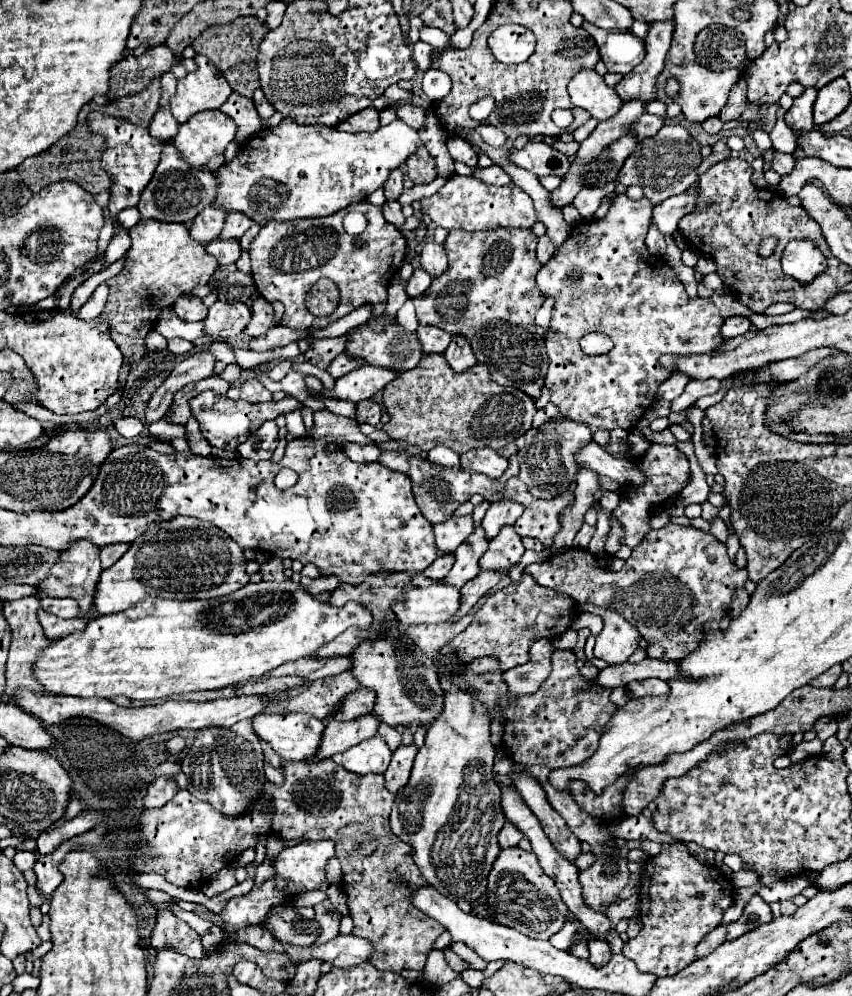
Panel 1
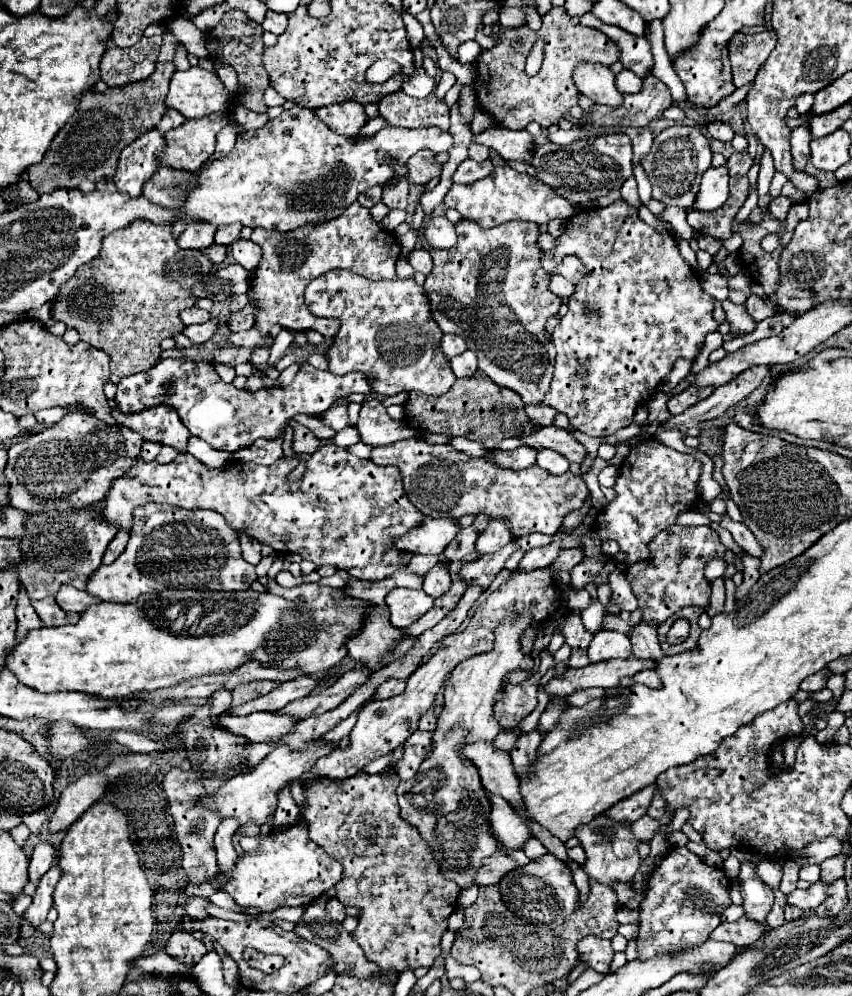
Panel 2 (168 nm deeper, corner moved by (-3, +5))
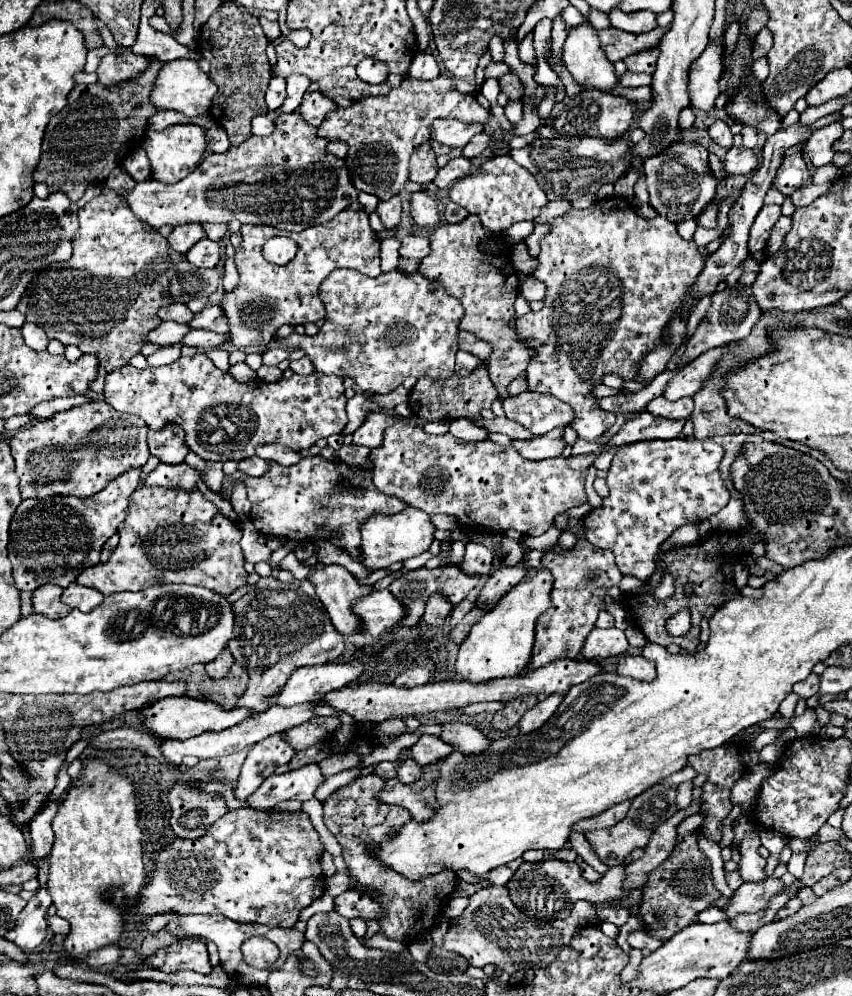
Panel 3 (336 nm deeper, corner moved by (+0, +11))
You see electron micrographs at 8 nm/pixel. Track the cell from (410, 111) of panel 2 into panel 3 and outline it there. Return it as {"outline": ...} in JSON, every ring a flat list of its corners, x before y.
{"outline":[[439,76,433,82,419,82,413,78,405,78,403,84,391,90,387,96,367,96,367,98,357,100,351,108,339,108,337,112,331,112,325,118,325,122,317,128,317,134,329,140,345,140,349,144,349,154,345,160,347,160,347,168,349,168,355,188,375,194,379,200,389,200,391,196,399,194,399,190,403,188,407,180,405,170,403,168,385,170,379,164,361,166,361,162,357,162,359,156,363,152,369,152,371,148,381,150,383,146,391,146,401,152,401,160,409,160,411,152,419,144,429,140,429,128,435,118,453,118,461,122,487,124,489,110,485,110,473,96,461,94,455,88,453,80,447,76]]}

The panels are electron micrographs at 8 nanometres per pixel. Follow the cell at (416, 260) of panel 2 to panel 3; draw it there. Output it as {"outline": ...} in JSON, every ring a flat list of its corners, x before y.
{"outline":[[409,236,401,242,399,254,403,258,413,258,413,260,423,260,429,254,429,240,425,236]]}

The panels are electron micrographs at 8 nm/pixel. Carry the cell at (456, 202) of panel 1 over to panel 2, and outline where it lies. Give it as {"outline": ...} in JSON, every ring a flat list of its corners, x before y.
{"outline":[[498,164,494,172,474,184,454,184,444,198,448,208,456,208,464,218,474,220,482,228,494,228,510,220,524,220,534,224,548,224,554,218,568,220,574,214,574,208,568,200,556,196,546,184,536,180,530,174,520,174,508,164]]}

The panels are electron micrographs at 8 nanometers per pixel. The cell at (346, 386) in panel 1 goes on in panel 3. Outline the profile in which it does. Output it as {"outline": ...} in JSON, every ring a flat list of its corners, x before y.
{"outline":[[195,354,193,358,179,358,171,364,157,366,157,368,143,368,137,370,133,366,123,366,105,378,105,402,113,406,117,412,129,412,145,420,147,426,159,430,161,426,173,422,185,430,187,446,205,460,243,460,255,454,255,448,261,444,283,444,293,450,307,450,319,438,327,438,331,434,341,434,347,424,345,411,347,398,345,397,343,378,327,376,321,372,313,372,309,376,293,374,291,378,281,378,277,382,263,382,251,380,247,384,237,382,229,372,221,372,207,354]]}

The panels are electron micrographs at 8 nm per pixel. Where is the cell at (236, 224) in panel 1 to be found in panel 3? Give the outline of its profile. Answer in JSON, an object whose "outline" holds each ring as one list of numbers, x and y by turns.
{"outline":[[203,224,203,228,205,228,207,238,211,238,211,240,221,240,229,230,227,224]]}

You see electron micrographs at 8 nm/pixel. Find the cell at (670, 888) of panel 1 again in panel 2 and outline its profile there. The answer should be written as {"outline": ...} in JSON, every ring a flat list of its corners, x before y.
{"outline":[[674,848,656,872,652,872,650,886,640,906,640,930,636,938,640,960,658,952,684,950,706,942,712,930,720,924,722,912,732,904,728,892,730,880,720,868,704,864,688,848]]}

